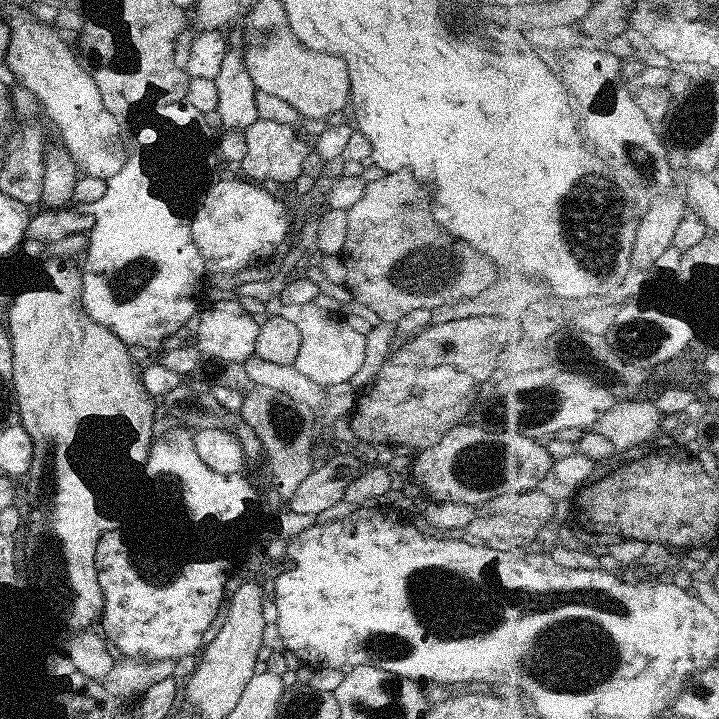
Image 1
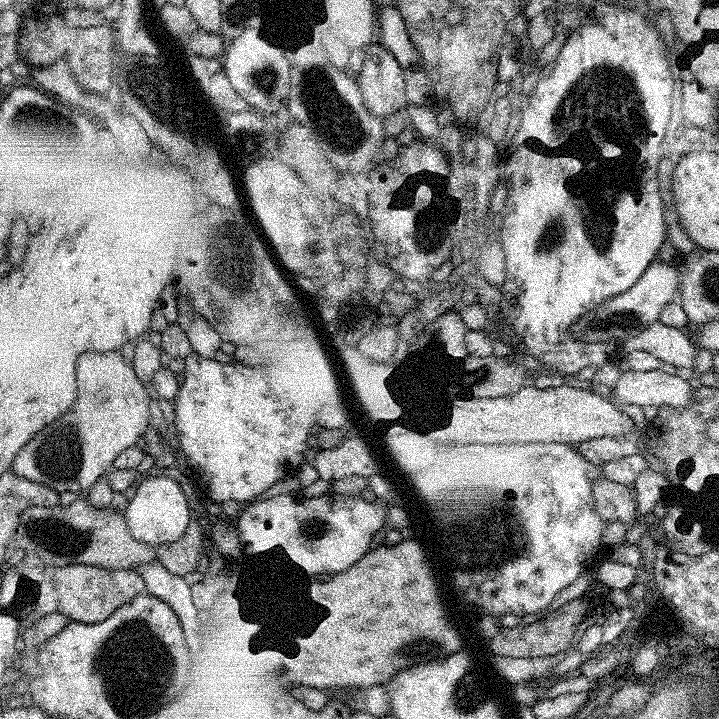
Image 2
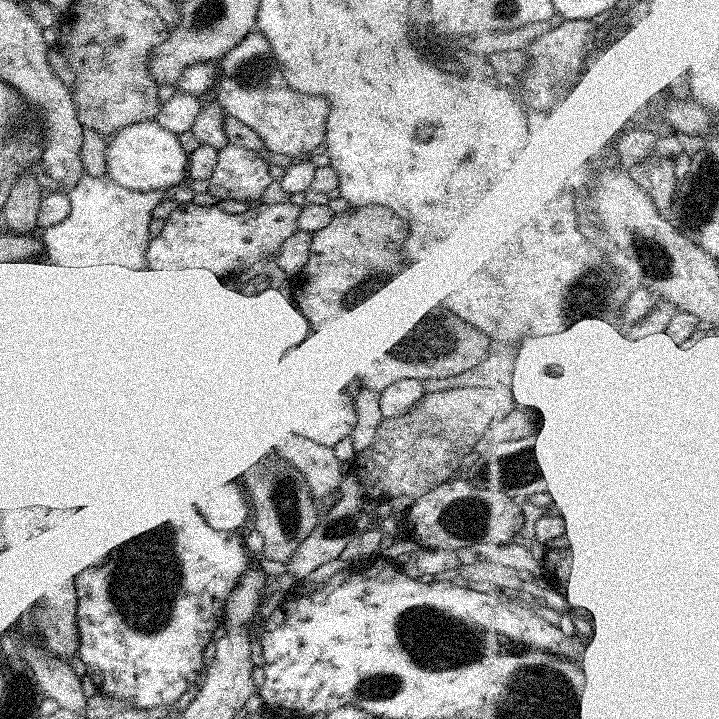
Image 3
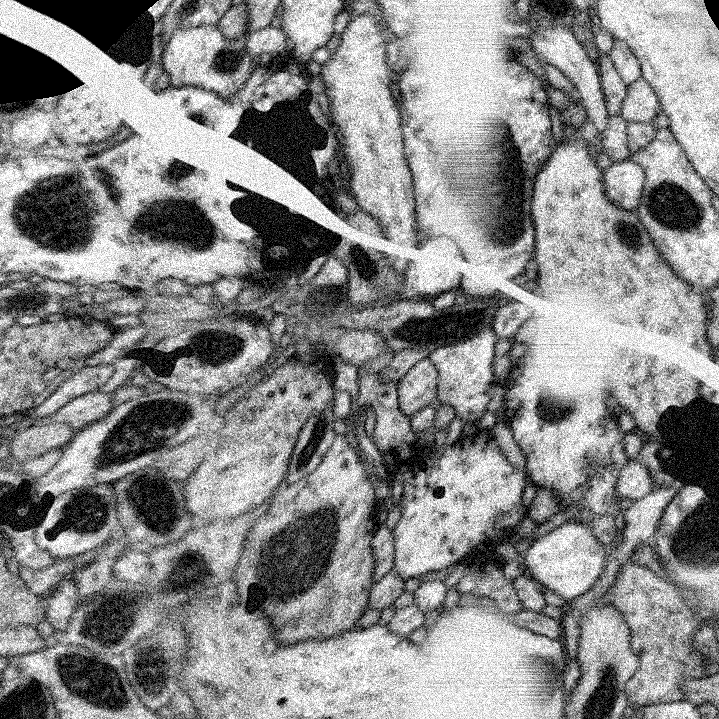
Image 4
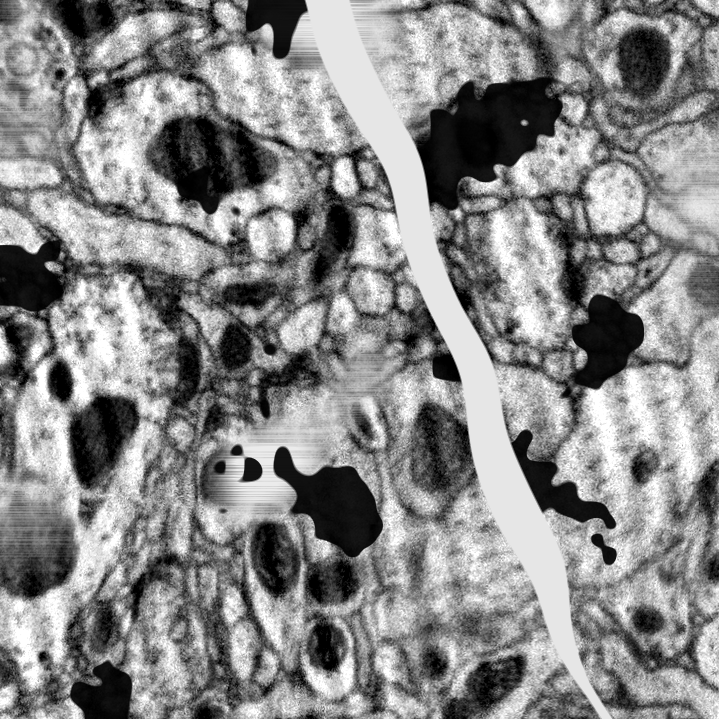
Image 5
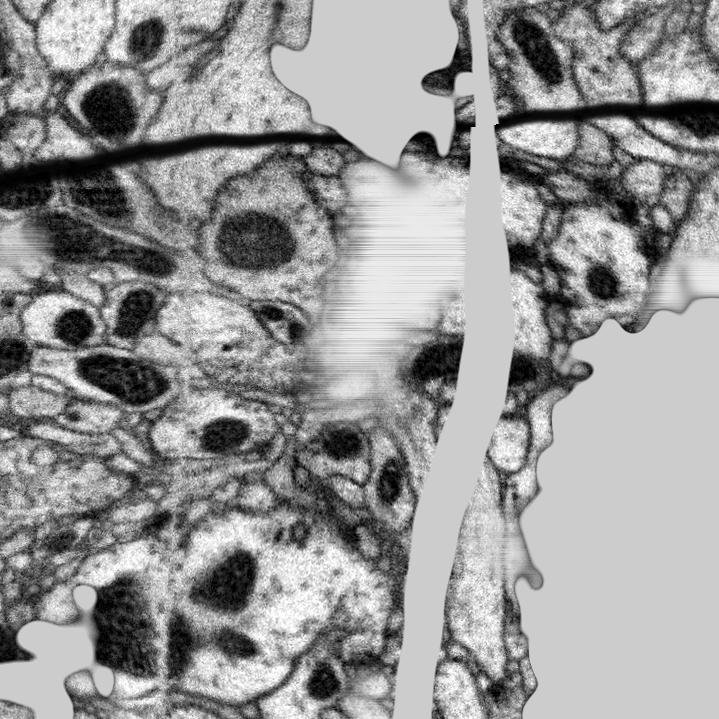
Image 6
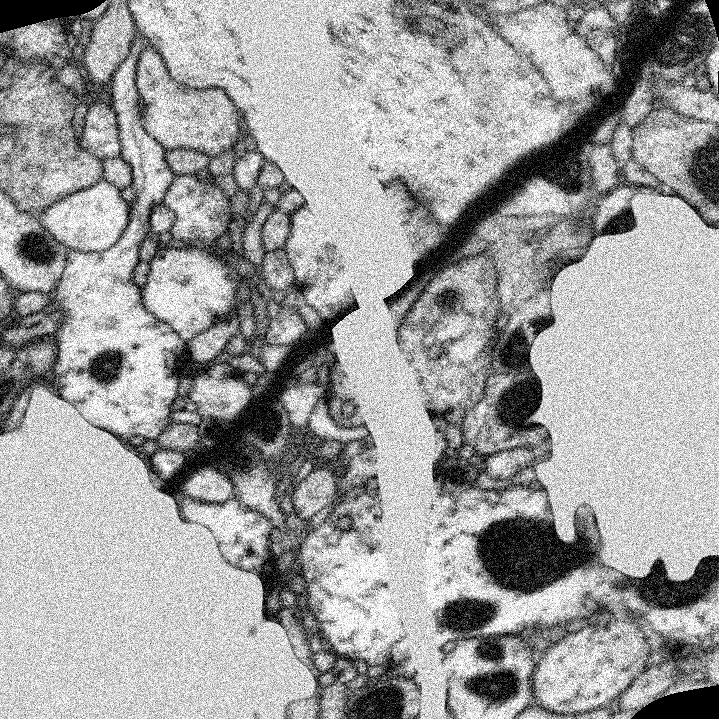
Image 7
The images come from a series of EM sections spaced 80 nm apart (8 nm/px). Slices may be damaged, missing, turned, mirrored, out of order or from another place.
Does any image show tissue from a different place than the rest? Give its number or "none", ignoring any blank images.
none

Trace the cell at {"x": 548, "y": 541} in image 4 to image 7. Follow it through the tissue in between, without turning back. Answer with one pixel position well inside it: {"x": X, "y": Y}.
{"x": 92, "y": 220}

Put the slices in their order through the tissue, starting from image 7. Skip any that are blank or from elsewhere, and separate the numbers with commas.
7, 1, 3, 5, 4, 6, 2

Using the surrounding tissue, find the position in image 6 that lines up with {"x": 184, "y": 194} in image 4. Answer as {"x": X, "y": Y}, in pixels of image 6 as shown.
{"x": 242, "y": 623}

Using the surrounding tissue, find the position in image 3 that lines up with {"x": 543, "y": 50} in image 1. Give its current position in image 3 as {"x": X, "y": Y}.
{"x": 508, "y": 73}

